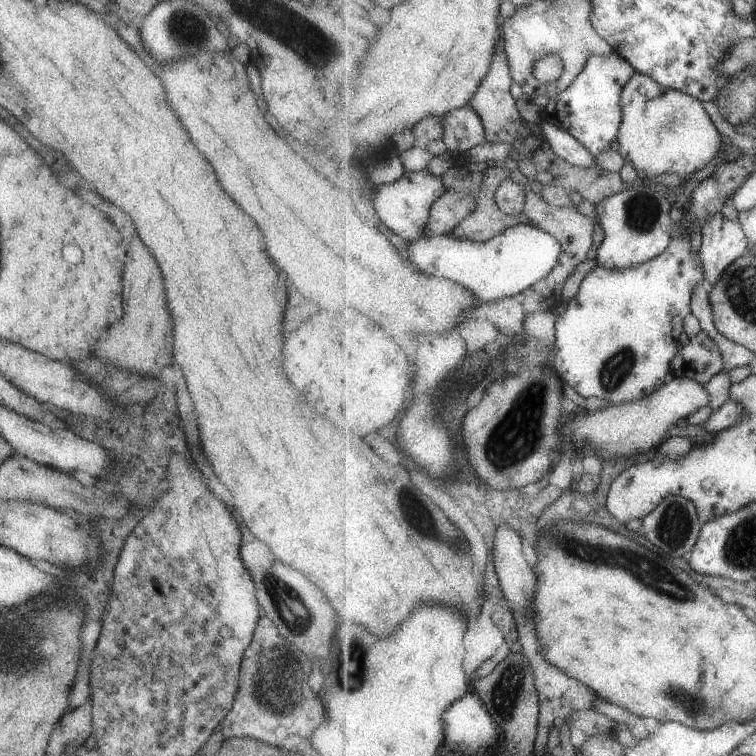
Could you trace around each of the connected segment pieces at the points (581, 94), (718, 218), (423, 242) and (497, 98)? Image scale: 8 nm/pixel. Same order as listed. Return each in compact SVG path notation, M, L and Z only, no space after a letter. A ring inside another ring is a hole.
M617 51L609 57L593 56L589 66L576 79L573 86L558 96L558 104L554 106L554 100L550 102L544 114L546 123L556 120L560 127L578 137L578 140L582 140L594 156L612 150L612 142L618 141L620 129L624 124L622 94L636 73L635 66Z
M722 212L710 216L702 232L702 260L708 283L713 286L722 280L732 264L746 255L750 248L750 238L740 221L730 220Z
M516 224L489 241L458 238L451 233L425 235L410 243L409 258L426 274L463 284L478 294L479 303L487 303L520 294L550 276L560 262L562 250L562 242L553 234L529 224Z
M498 50L495 61L487 79L481 84L481 88L472 99L471 105L480 113L485 120L487 137L492 143L514 144L523 133L525 120L520 114L520 108L514 94L513 72L511 71L509 56L503 50Z

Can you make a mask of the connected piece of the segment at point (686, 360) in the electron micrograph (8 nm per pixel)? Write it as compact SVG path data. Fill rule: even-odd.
M702 330L678 352L673 362L672 377L688 377L706 384L724 370L725 360L720 346L706 330Z

